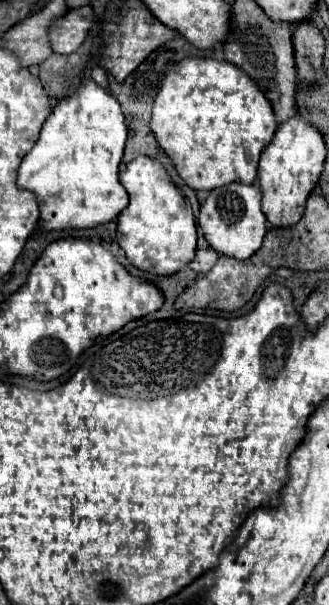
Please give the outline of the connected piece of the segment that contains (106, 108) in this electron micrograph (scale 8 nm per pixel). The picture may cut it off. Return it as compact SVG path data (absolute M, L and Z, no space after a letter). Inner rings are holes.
M84 80L70 98L52 110L38 142L18 170L18 186L38 198L38 232L96 228L114 220L128 206L128 192L118 180L126 136L118 100L92 80Z

